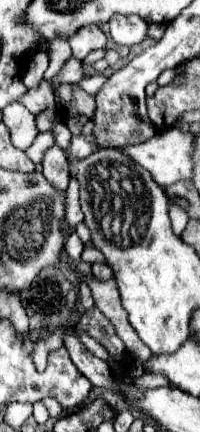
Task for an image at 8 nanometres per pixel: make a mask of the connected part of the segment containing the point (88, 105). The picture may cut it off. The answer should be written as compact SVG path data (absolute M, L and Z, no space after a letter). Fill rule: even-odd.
M80 85L74 89L74 99L68 107L68 113L70 115L78 115L78 113L84 113L88 117L92 117L92 111L94 111L94 95L88 95Z

